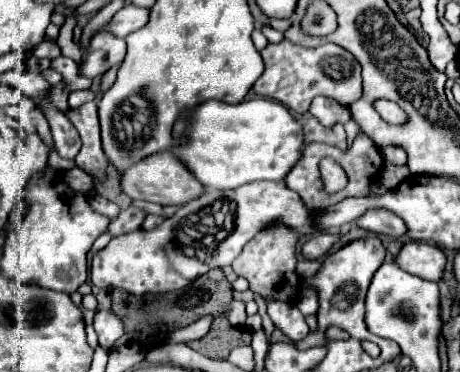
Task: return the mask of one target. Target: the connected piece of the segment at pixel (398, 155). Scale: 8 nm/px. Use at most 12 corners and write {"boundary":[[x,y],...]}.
{"boundary":[[391,145],[382,148],[386,162],[406,165],[407,154],[401,147]]}

